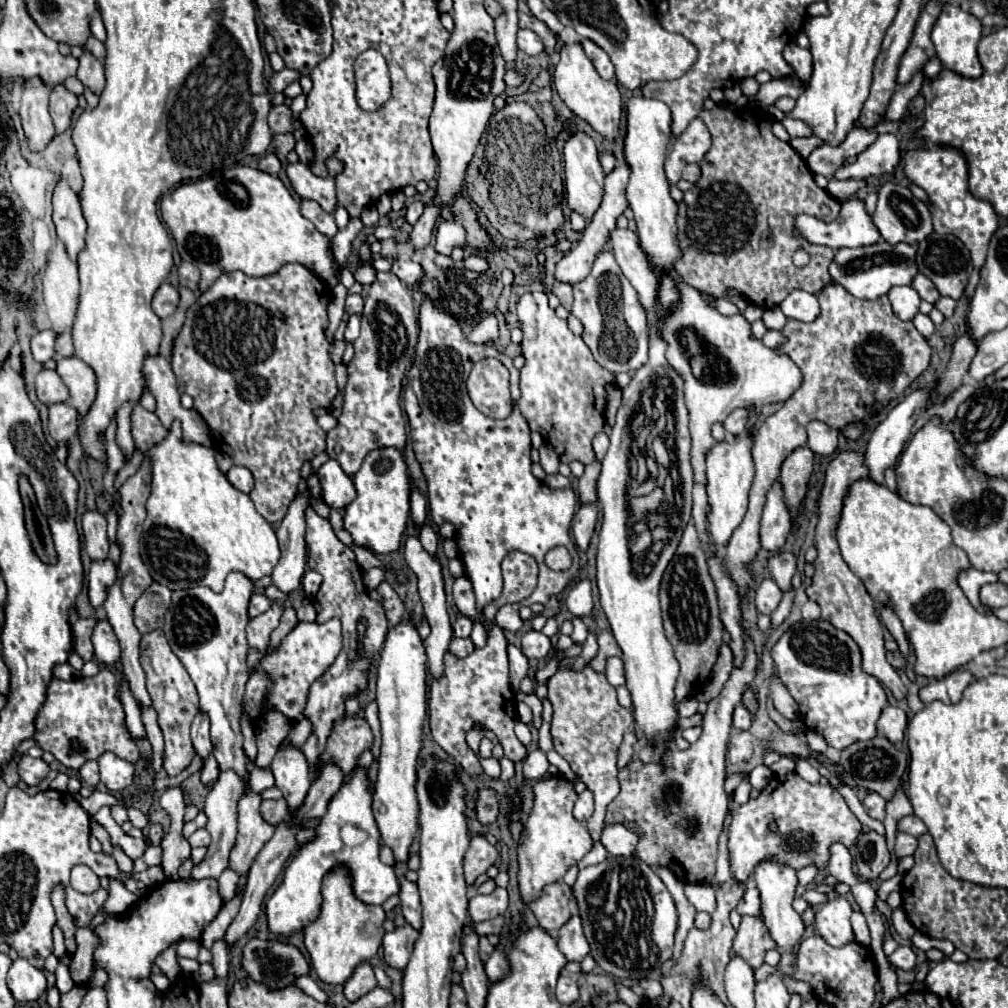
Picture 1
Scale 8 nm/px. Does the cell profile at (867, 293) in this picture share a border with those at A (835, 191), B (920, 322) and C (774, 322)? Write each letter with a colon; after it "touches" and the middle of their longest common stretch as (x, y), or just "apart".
A: apart
B: apart
C: apart

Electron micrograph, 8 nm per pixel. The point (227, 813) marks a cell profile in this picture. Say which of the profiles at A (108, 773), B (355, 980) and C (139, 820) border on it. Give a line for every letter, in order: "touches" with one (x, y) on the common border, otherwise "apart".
A: apart
B: apart
C: apart

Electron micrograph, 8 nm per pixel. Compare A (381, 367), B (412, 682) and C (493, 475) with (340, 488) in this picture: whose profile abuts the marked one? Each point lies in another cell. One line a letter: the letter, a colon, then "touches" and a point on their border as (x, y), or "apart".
A: touches (341, 466)
B: apart
C: apart

